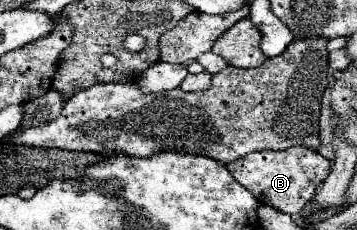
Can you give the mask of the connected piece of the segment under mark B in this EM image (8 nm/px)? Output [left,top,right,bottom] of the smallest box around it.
[227,146,331,214]

